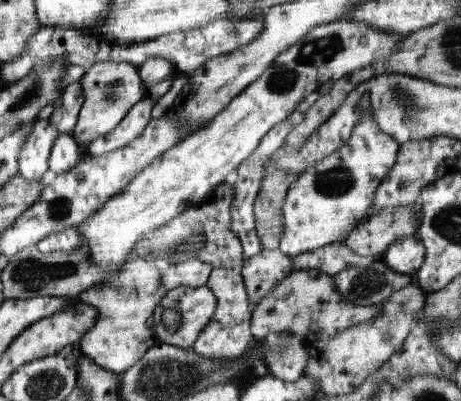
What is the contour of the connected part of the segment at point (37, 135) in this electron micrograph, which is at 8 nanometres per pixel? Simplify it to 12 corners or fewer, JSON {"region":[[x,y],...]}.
{"region":[[37,119],[19,152],[18,169],[31,182],[50,168],[59,132]]}

